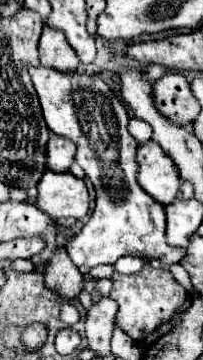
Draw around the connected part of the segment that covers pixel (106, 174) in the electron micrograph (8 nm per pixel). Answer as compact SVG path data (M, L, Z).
M40 65L40 67L30 67L30 77L32 77L34 89L38 93L48 129L52 133L64 135L76 143L76 147L78 147L76 163L84 169L86 177L92 181L92 185L96 189L96 207L94 207L92 217L88 219L84 229L76 237L68 239L68 243L66 243L68 255L74 261L74 265L86 271L86 269L92 269L102 263L116 263L120 257L128 255L158 259L164 265L164 269L170 269L170 265L178 263L184 257L186 249L170 247L166 243L164 207L156 199L148 197L148 193L144 193L144 189L140 189L140 185L136 181L136 145L138 145L138 141L128 133L128 111L126 111L124 103L114 95L114 91L102 79L96 79L90 75L60 73L56 69Z

